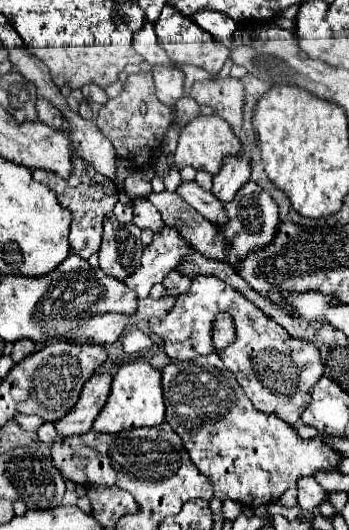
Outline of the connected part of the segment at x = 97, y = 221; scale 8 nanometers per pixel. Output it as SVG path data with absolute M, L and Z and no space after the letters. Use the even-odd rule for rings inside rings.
M74 158L74 174L70 176L70 180L62 182L62 178L58 178L56 174L50 172L42 172L42 170L34 170L32 178L40 184L44 184L46 188L50 188L60 206L70 210L70 214L74 216L74 222L70 226L70 250L82 258L90 258L92 254L96 254L100 250L100 242L102 242L102 228L104 228L104 220L106 216L112 212L114 204L118 202L118 194L116 194L116 186L114 182L110 182L110 178L98 174L94 170L94 166L90 166L86 160L82 158Z

